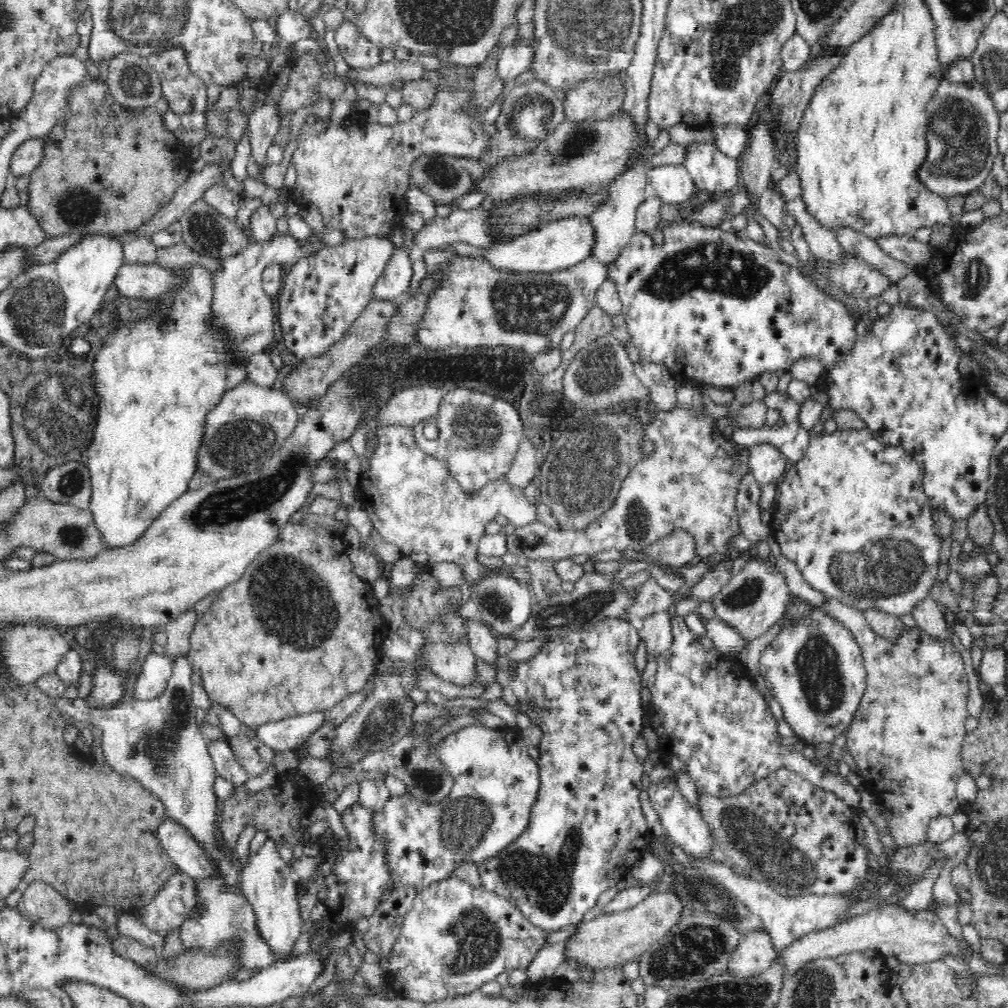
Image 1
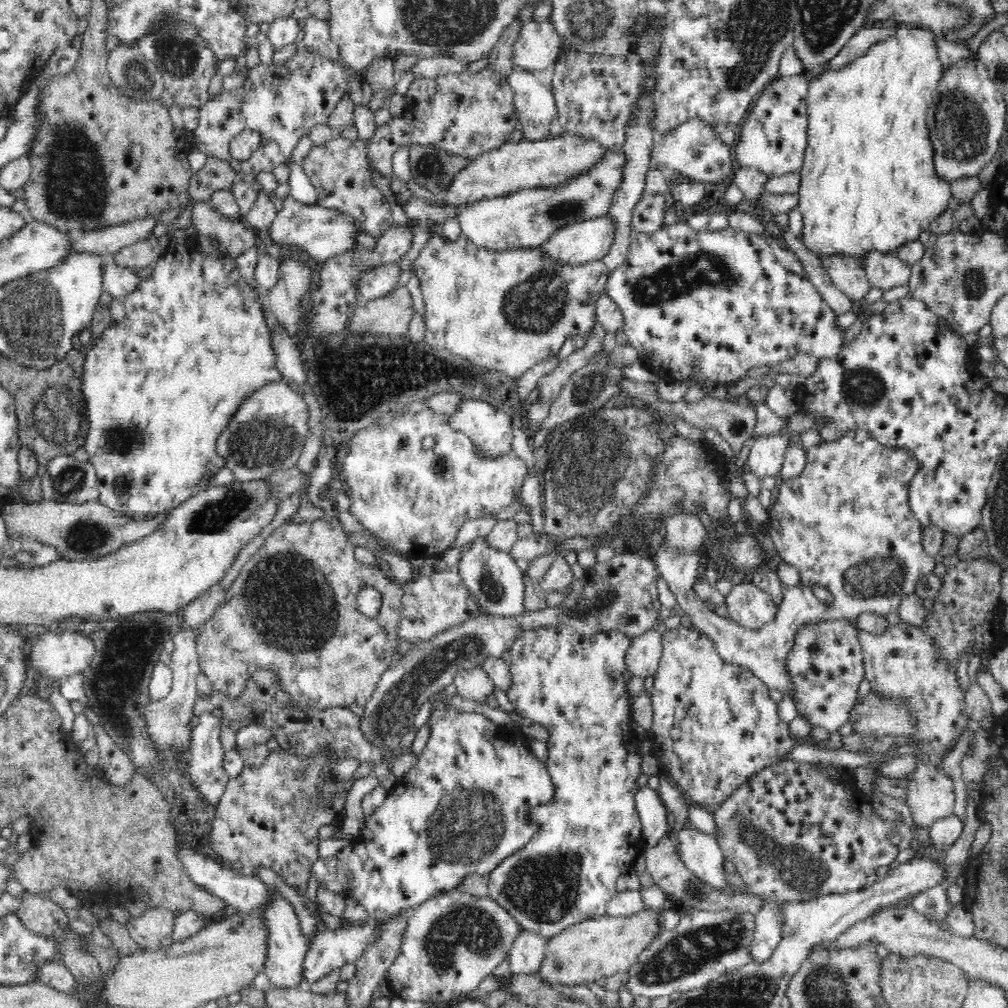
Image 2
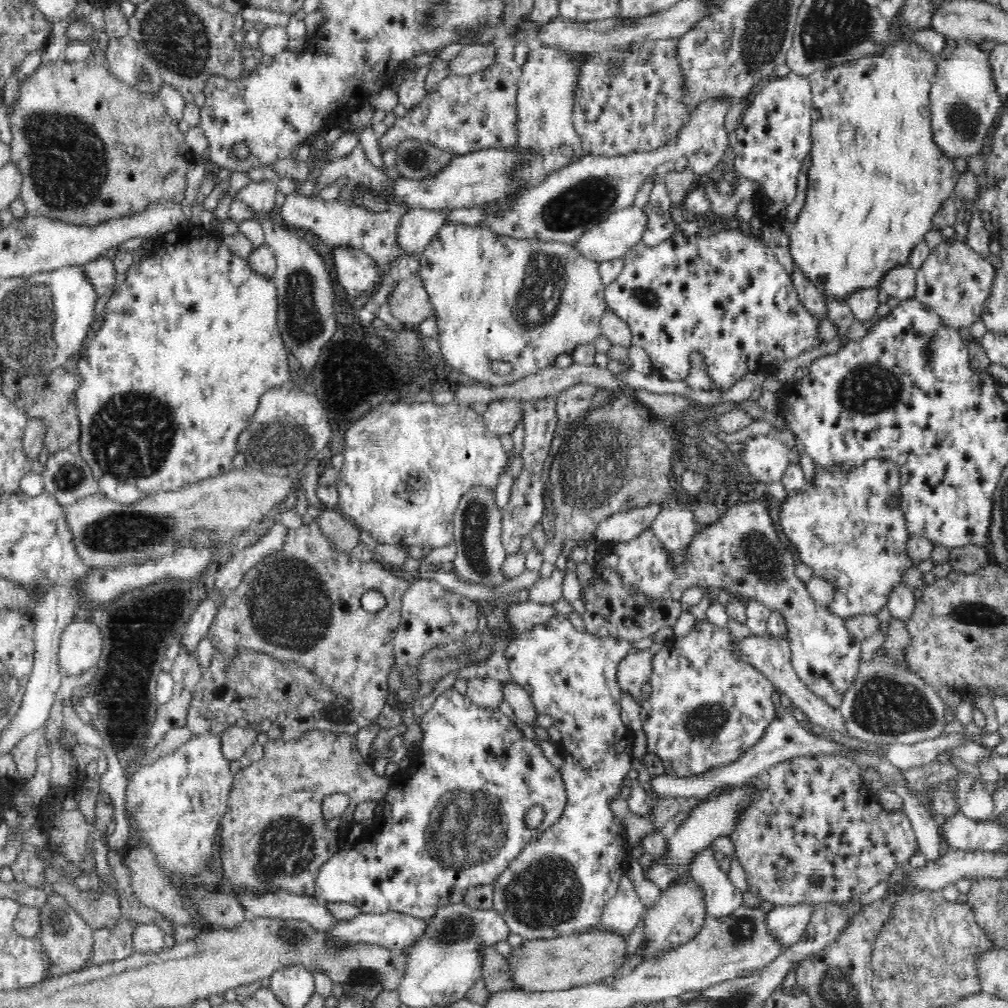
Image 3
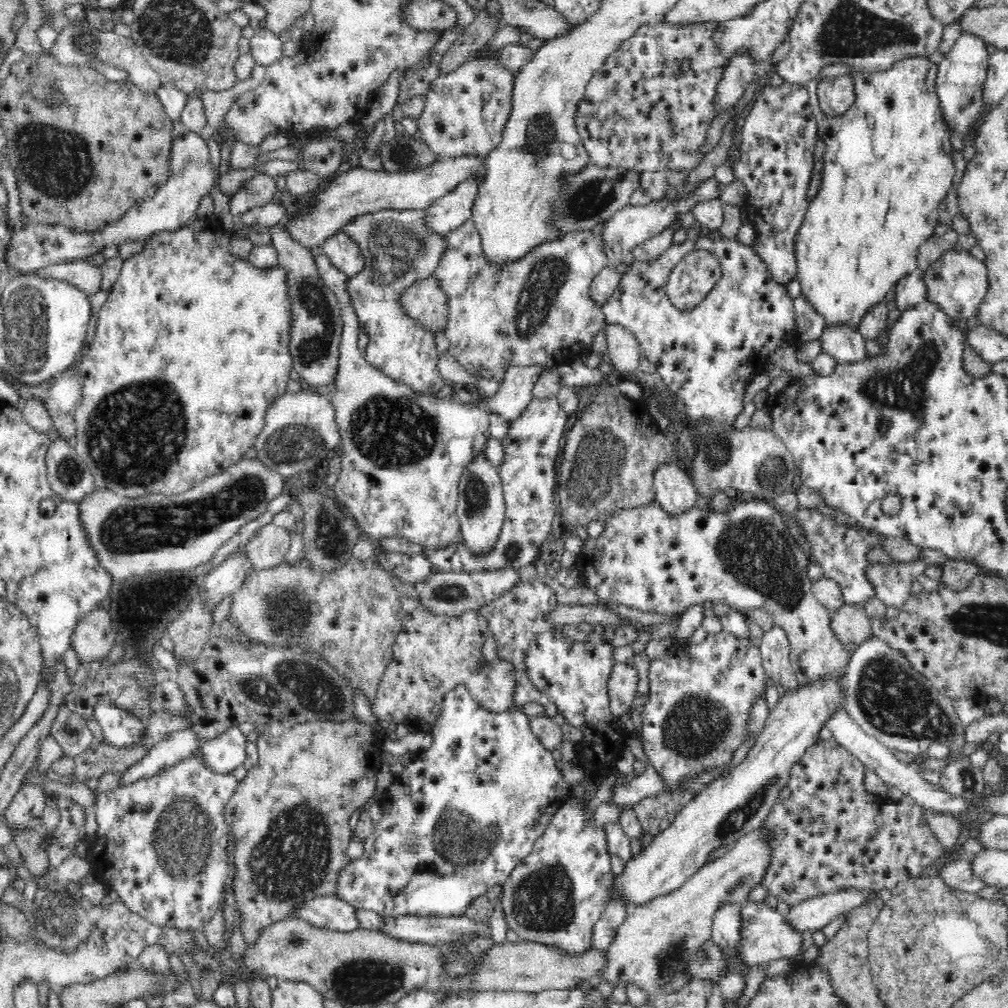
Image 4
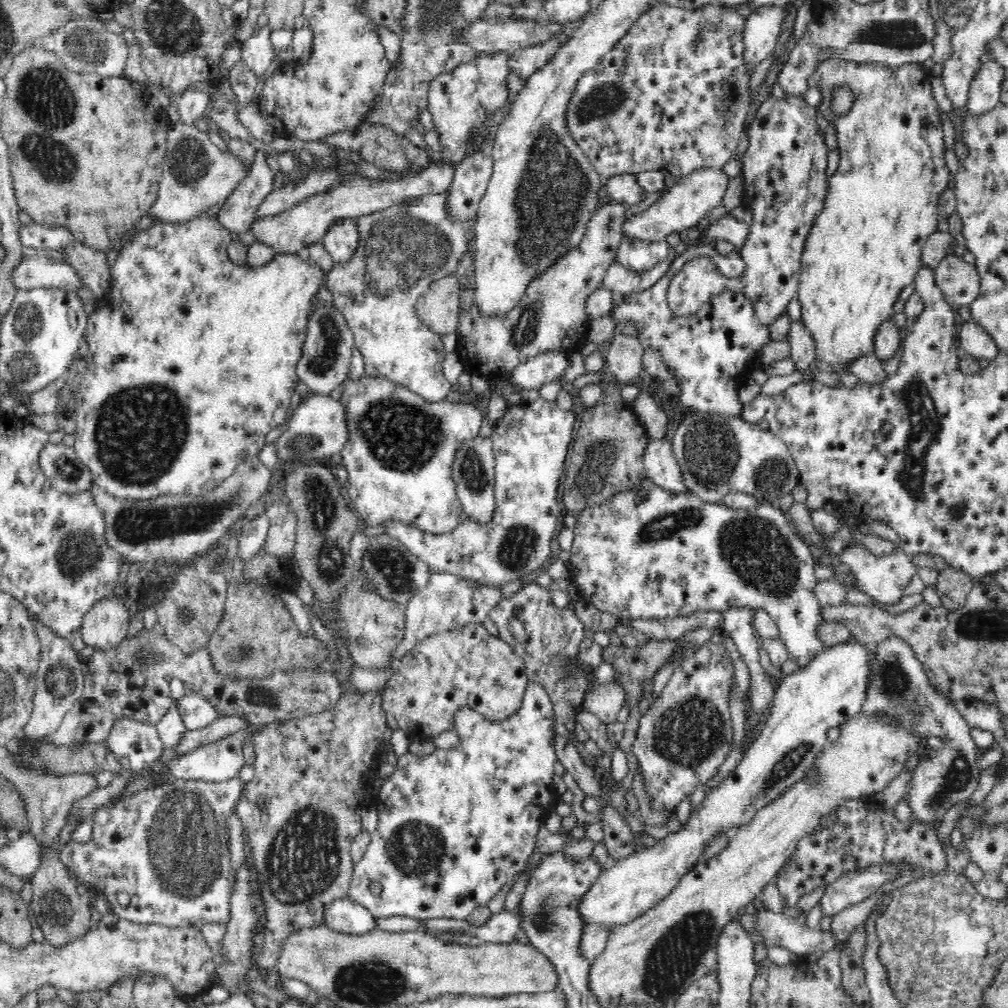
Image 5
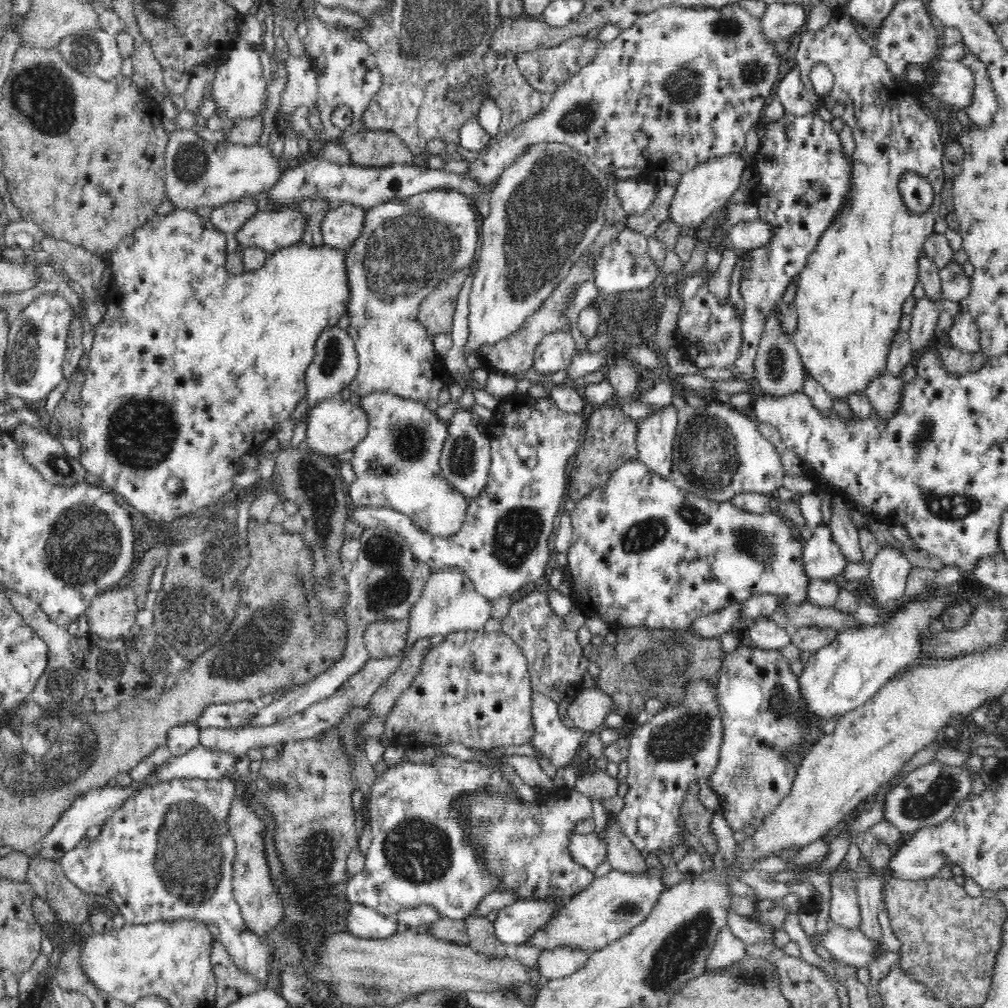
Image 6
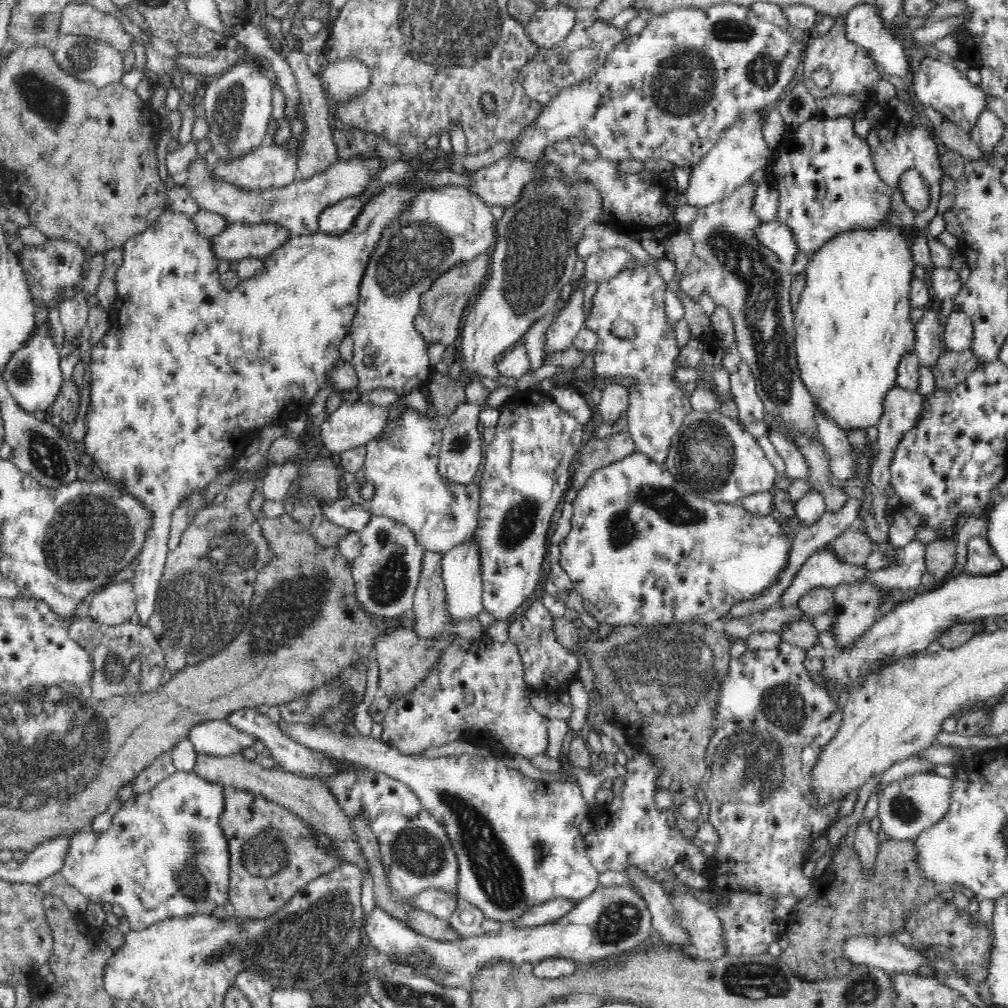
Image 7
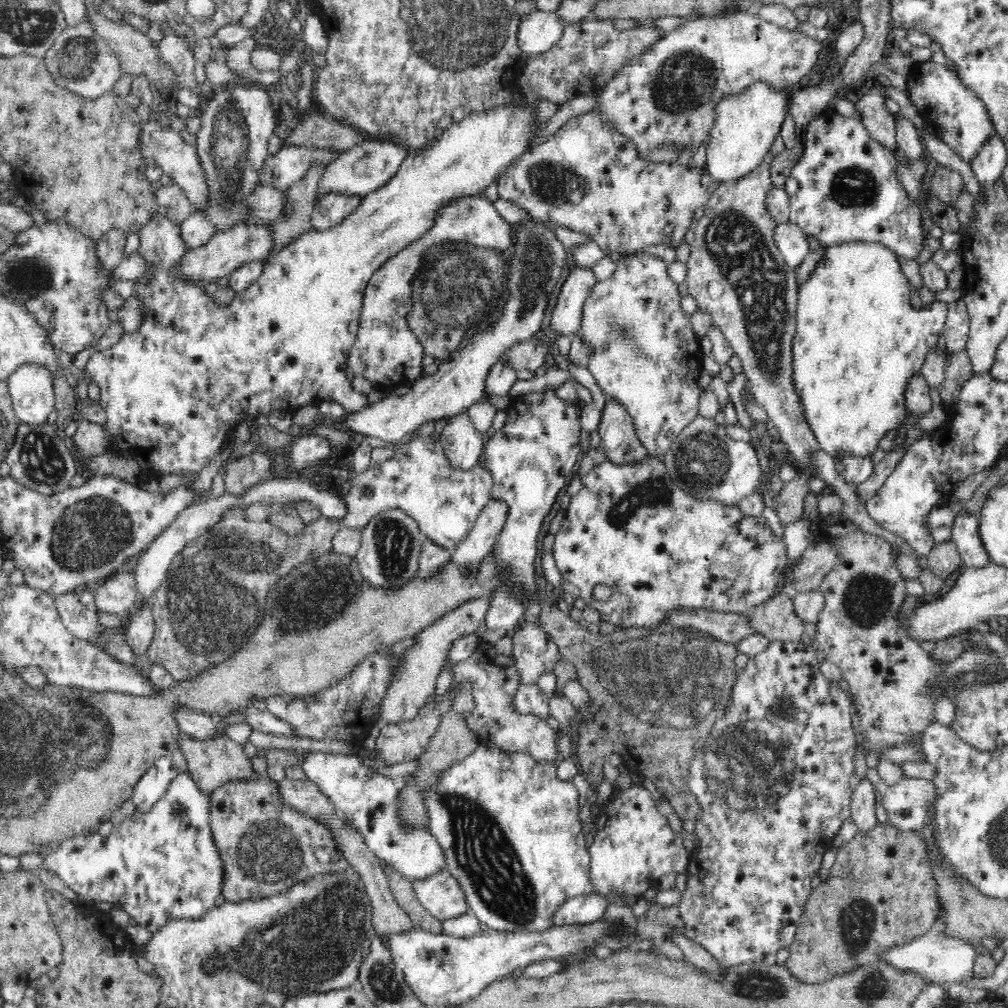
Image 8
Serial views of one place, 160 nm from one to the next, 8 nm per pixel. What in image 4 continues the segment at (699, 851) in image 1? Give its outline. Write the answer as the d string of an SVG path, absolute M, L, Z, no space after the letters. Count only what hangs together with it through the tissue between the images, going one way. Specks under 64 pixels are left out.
M724 901L713 914L711 938L725 951L732 951L740 939L742 904Z

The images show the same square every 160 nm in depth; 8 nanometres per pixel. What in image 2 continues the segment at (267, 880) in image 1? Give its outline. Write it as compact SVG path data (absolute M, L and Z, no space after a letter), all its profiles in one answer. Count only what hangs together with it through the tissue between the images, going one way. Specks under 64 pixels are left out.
M276 885L268 886L268 900L260 909L254 912L254 916L263 921L266 931L265 960L263 972L270 979L270 983L280 988L297 988L302 983L301 971L304 964L304 956L308 950L308 938L306 938L296 907L282 894Z

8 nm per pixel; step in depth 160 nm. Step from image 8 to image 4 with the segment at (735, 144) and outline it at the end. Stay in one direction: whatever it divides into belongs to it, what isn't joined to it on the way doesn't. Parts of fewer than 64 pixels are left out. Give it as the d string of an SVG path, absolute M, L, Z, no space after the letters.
M715 177L708 178L692 190L688 196L678 200L667 199L662 202L647 200L645 204L634 206L632 204L621 208L603 223L601 228L601 249L610 264L628 264L634 258L633 250L640 243L657 235L668 225L677 225L680 216L691 212L691 206L700 199L718 199L725 185Z

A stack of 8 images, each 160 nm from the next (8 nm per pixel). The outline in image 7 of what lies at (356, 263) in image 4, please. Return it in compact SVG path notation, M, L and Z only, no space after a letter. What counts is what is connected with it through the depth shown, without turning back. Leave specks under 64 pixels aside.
M352 195L328 206L319 216L319 232L330 236L342 236L356 224L356 218L362 214L364 200Z

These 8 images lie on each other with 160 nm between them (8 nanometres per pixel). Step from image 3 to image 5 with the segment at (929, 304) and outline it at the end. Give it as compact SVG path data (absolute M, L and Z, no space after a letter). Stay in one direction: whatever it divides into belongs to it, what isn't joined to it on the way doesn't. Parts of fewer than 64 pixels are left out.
M951 255L933 270L936 286L953 311L969 306L980 294L980 273L974 264L964 262L960 256Z

